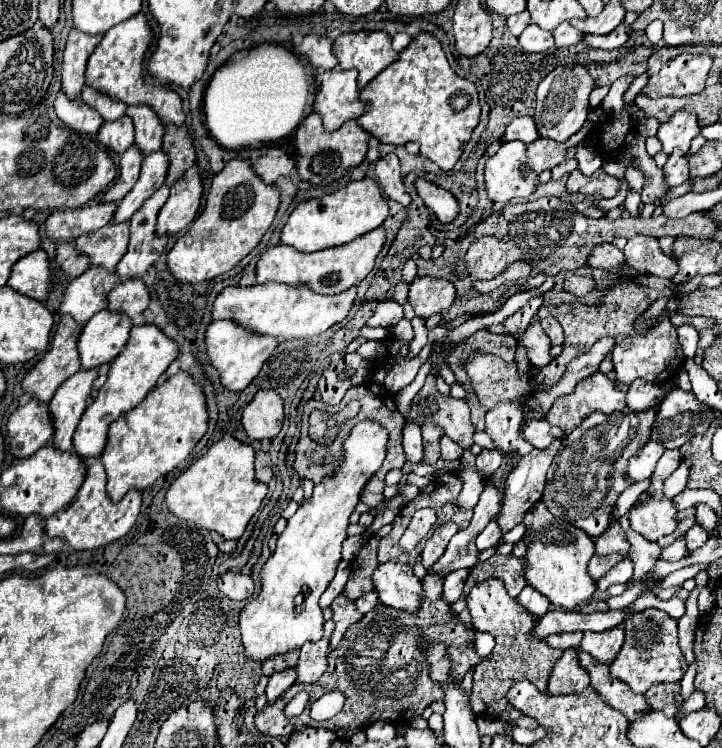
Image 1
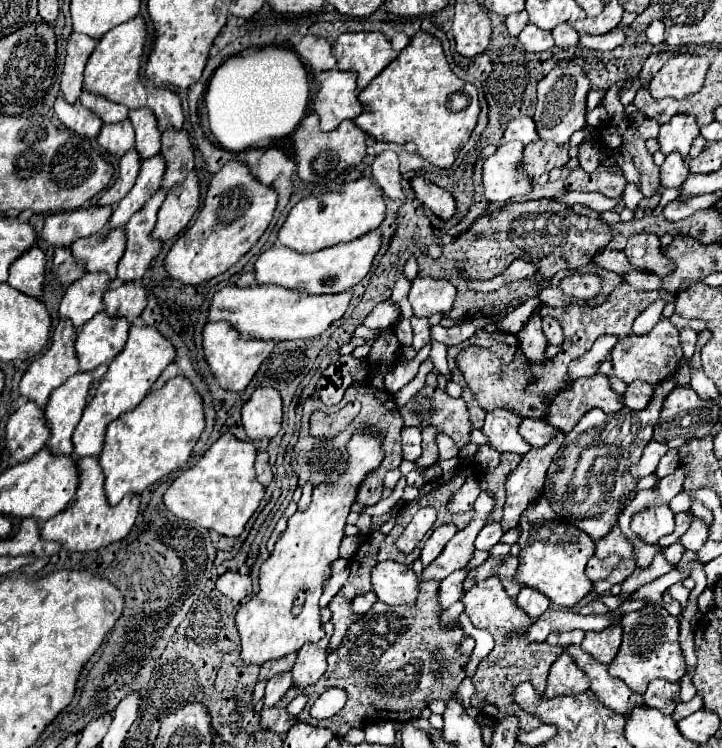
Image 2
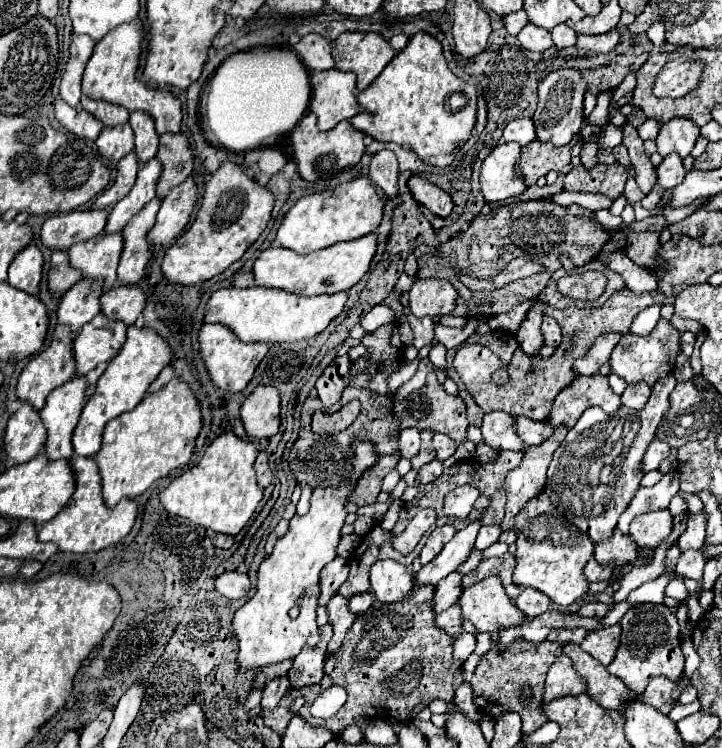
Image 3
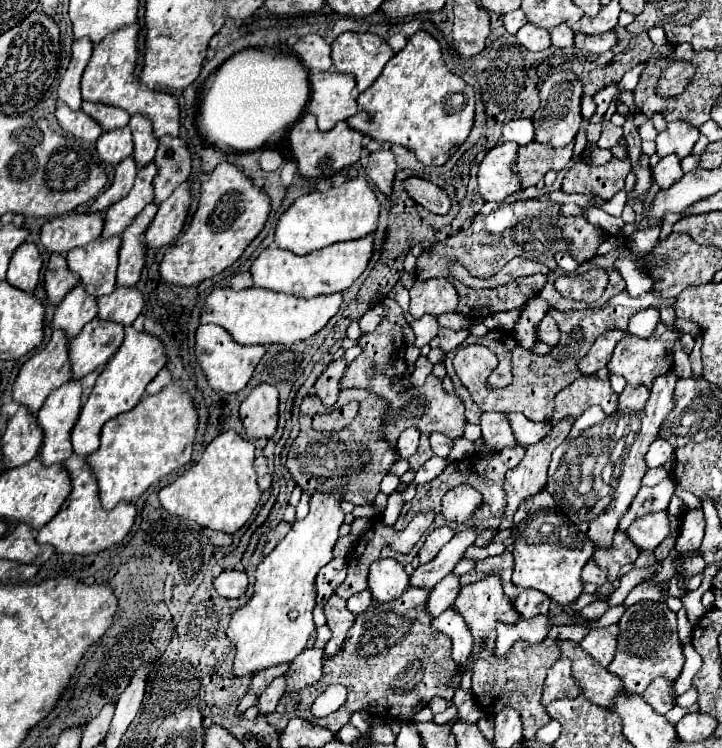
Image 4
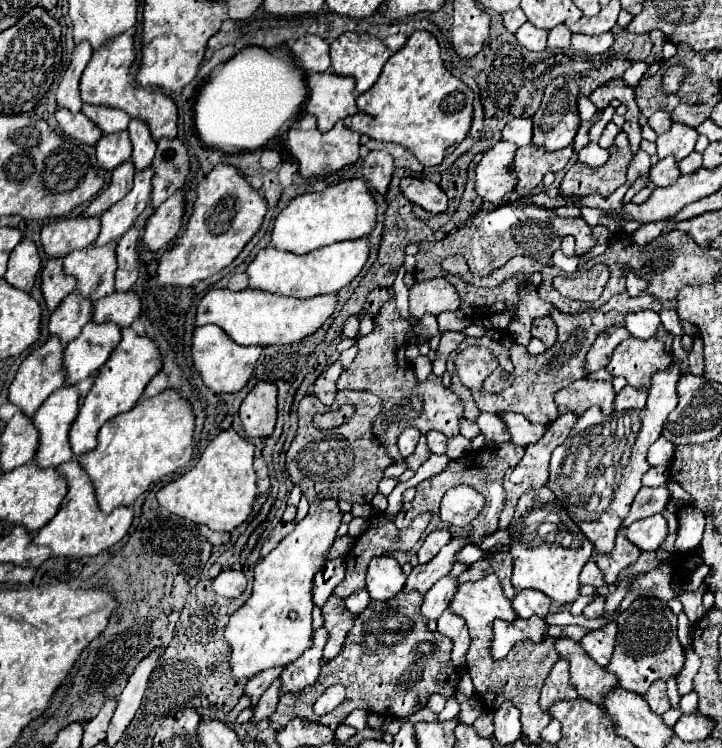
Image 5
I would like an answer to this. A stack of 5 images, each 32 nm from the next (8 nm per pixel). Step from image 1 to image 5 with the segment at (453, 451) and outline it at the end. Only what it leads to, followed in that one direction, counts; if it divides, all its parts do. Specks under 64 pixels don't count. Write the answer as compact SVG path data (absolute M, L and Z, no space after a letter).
M432 430L432 432L428 432L428 434L426 434L426 438L428 438L428 446L430 446L430 450L432 450L434 454L446 454L448 438L446 438L442 432Z

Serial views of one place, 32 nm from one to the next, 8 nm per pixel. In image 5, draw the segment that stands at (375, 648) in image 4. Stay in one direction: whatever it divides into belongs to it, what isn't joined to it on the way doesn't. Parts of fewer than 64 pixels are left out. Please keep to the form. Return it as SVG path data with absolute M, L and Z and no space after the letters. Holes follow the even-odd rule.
M402 592L400 596L376 602L370 600L368 608L356 616L352 630L346 636L346 642L336 658L328 660L322 666L320 678L316 684L300 690L298 694L282 694L276 712L268 718L274 728L284 728L292 718L300 716L310 722L320 722L332 730L346 720L346 716L354 708L362 708L370 714L392 716L392 718L406 718L416 710L424 708L432 694L442 694L450 698L460 682L456 666L450 660L452 640L440 632L428 630L428 620L420 614L424 594L422 592ZM410 628L410 636L408 636ZM420 642L432 642L436 650L432 656L418 654ZM332 684L342 684L346 688L346 700L330 714L316 716L312 712L314 700Z

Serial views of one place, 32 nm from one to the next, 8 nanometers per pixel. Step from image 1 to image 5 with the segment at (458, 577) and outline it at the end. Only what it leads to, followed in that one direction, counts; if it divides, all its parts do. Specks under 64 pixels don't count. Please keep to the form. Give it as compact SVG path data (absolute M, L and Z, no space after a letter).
M444 576L442 580L438 580L424 596L424 604L422 604L422 614L428 620L438 618L452 602L452 596L456 594L458 588L458 580L454 576Z

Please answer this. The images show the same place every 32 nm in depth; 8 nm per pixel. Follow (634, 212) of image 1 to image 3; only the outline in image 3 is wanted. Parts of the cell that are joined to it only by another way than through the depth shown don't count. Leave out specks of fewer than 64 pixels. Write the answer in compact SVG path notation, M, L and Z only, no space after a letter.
M633 178L627 179L623 193L626 196L627 203L631 206L645 197L645 195L639 190L637 183Z

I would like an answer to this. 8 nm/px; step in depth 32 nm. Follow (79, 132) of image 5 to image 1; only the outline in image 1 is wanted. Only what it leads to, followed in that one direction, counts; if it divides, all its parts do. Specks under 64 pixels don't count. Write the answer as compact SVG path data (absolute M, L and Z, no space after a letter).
M62 90L58 92L56 100L54 100L54 110L58 114L58 118L72 130L80 132L80 134L88 134L88 136L96 136L100 126L102 126L102 116L88 108L80 96L76 98L68 98Z

